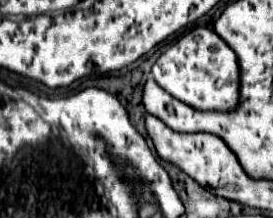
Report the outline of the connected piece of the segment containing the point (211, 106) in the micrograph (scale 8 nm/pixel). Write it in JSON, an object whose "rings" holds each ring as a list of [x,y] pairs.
{"rings":[[[197,26],[165,50],[153,64],[155,82],[195,110],[229,112],[239,106],[239,64],[235,52],[209,28]]]}

